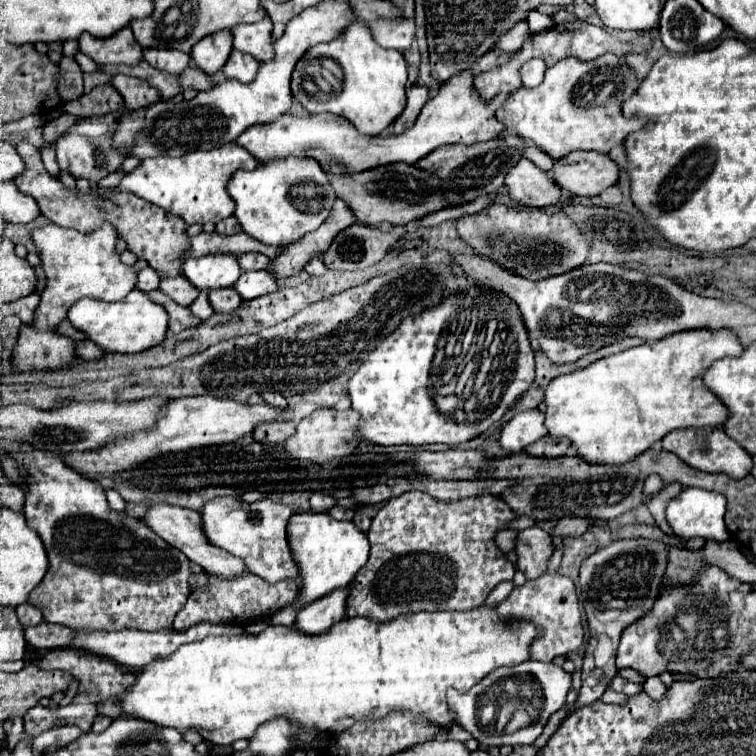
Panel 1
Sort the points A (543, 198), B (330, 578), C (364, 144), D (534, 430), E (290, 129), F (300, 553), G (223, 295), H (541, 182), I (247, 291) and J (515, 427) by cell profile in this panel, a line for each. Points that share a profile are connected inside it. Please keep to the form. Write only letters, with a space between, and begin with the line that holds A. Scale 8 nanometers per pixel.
A H
B F
C E
D J
G
I

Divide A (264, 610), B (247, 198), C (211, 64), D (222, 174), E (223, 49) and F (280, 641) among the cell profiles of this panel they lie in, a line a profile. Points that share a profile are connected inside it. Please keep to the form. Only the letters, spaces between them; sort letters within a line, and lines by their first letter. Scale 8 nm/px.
A
B
C E
D
F

